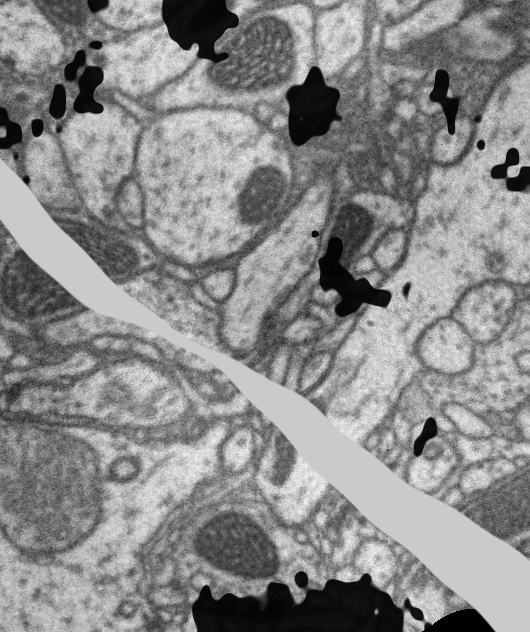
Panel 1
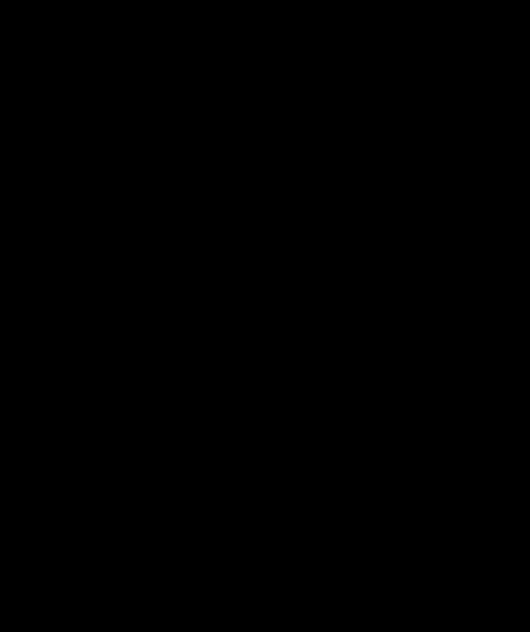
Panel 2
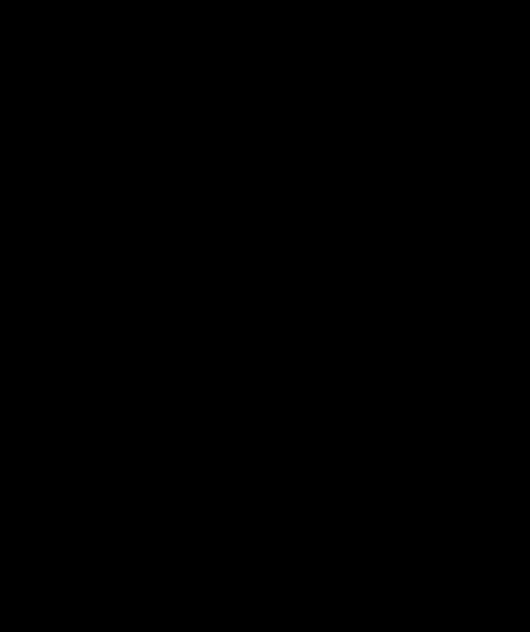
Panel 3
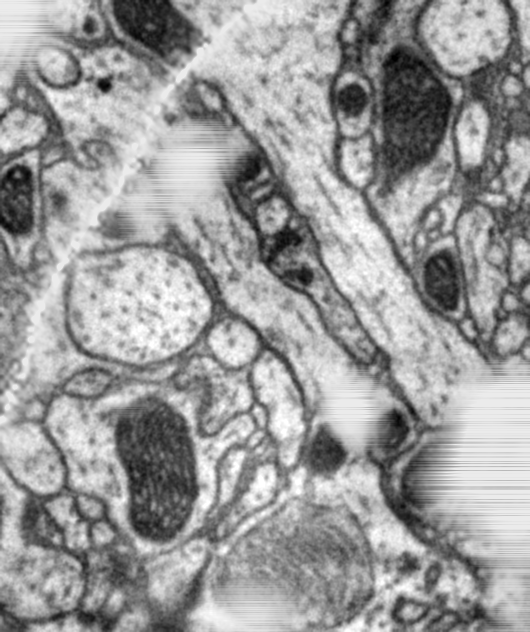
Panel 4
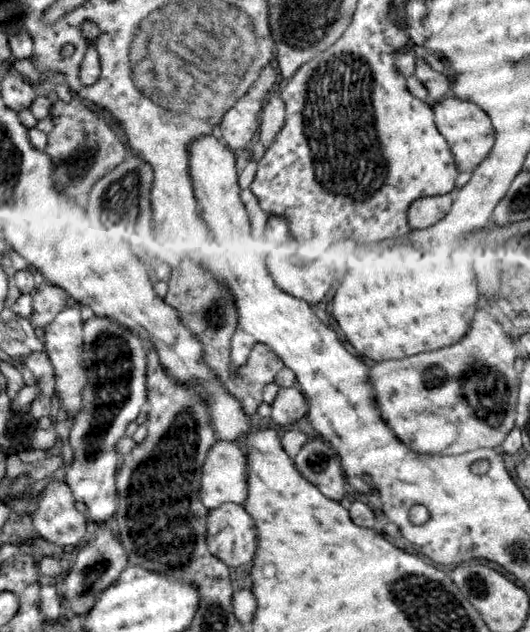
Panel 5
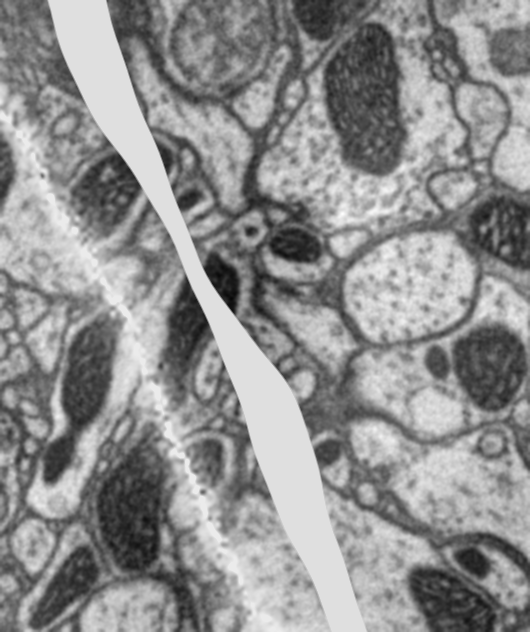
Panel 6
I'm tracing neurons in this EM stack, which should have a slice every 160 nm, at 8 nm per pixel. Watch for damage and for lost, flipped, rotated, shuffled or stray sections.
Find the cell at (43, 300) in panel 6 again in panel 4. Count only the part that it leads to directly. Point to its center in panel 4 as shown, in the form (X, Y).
(511, 334)

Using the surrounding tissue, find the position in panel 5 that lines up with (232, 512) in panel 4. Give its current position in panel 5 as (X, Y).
(266, 107)

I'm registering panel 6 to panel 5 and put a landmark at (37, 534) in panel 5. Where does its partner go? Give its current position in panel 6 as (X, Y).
(2, 551)

